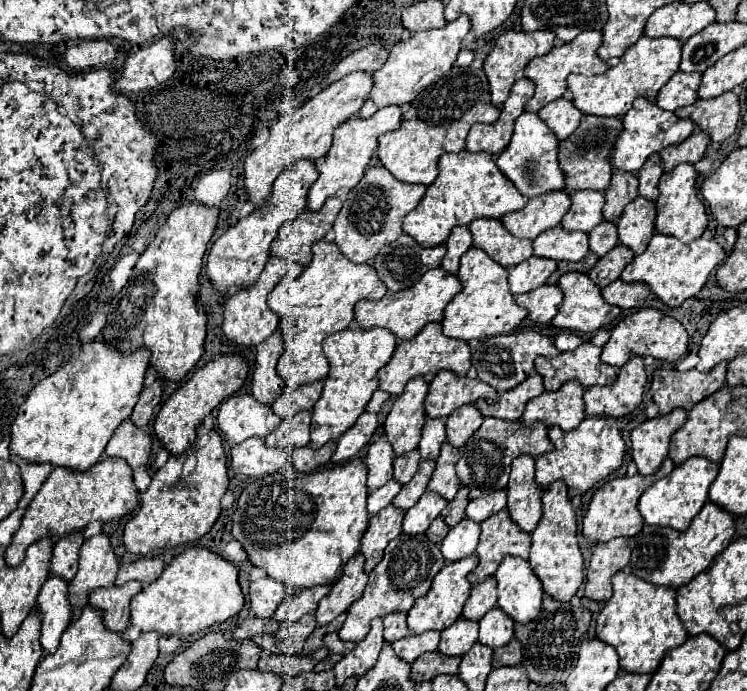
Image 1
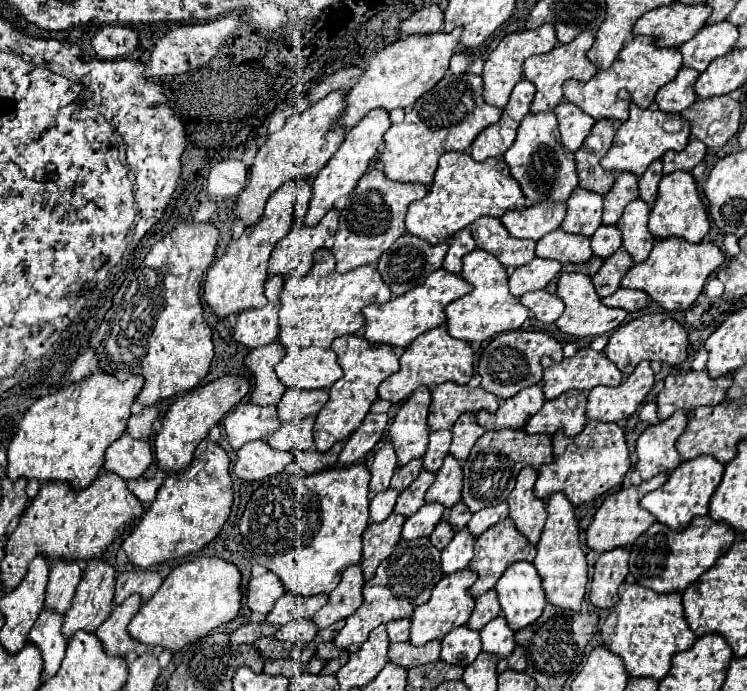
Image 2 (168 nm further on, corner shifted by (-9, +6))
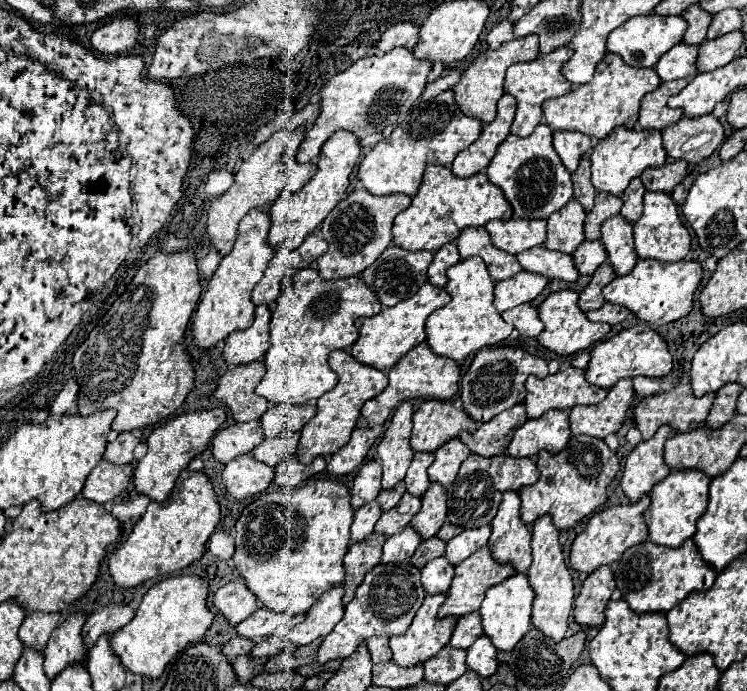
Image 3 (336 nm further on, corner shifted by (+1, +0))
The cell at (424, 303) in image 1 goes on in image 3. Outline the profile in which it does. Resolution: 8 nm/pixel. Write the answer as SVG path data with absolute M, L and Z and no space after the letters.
M426 282L412 298L406 298L398 302L392 308L384 308L380 314L370 318L358 318L358 340L352 346L352 356L362 362L370 364L378 370L390 370L410 348L426 340L426 318L446 306L450 302L450 294L444 288L438 288L430 282Z

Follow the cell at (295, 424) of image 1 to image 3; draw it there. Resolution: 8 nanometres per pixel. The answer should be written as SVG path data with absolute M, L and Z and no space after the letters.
M284 432L276 438L264 438L264 442L258 444L252 450L252 454L256 460L260 460L264 464L276 466L278 462L296 454L298 440L300 440L300 432Z

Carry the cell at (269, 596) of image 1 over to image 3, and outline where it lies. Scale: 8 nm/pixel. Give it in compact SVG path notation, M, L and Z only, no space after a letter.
M244 580L228 582L226 586L222 586L214 594L214 604L232 626L240 624L260 608L258 598L250 592L250 588L246 588Z

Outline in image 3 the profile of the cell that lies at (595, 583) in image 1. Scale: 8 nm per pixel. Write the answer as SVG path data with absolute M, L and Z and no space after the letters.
M608 566L596 568L582 582L582 590L574 600L574 620L582 626L602 626L604 608L616 588L614 574Z

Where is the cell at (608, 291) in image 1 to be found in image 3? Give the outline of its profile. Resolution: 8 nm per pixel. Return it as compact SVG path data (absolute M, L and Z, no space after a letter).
M606 302L602 308L598 310L590 310L586 312L586 316L592 322L606 322L606 324L618 324L628 316L628 310L624 306L614 306L610 302Z

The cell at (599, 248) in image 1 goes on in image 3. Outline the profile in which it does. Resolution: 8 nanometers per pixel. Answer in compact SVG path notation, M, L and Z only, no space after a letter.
M586 240L574 250L572 258L574 258L574 264L576 264L580 274L590 274L592 276L596 272L596 268L602 262L606 262L608 254L606 254L604 244L600 240Z

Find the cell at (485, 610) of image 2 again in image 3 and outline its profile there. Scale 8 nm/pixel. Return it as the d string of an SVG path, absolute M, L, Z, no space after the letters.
M470 612L462 618L458 618L458 624L456 624L456 630L450 638L450 644L466 650L480 634L482 634L482 618L478 612Z

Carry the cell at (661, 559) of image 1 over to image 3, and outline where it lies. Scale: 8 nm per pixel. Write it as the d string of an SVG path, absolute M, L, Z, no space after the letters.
M688 538L680 548L660 546L650 540L640 542L628 548L622 558L612 564L612 572L616 586L624 594L624 600L636 612L668 612L690 592L710 590L718 574L716 568L702 558L692 538Z

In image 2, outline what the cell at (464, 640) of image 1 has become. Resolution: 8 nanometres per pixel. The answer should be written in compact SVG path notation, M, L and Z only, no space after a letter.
M460 626L442 640L440 660L448 662L448 664L468 666L476 660L480 650L482 650L482 644L480 644L478 632L466 628L466 626Z

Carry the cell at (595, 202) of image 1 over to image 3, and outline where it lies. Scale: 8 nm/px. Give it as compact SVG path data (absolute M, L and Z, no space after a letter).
M572 198L566 206L556 210L548 218L548 238L544 242L550 250L560 250L572 254L584 238L584 218L586 210Z

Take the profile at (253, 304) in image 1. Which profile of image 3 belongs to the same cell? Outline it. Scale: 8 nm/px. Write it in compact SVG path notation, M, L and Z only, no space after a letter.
M266 306L256 308L256 320L246 330L236 330L224 340L224 358L230 366L260 360L268 350L268 322L272 312Z

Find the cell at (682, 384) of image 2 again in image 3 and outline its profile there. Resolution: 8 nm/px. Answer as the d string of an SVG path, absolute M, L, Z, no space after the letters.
M680 384L680 386L676 386L676 388L670 390L670 392L660 392L660 394L648 396L648 398L644 398L644 400L636 406L636 410L634 410L636 426L638 426L638 430L642 432L642 438L644 438L644 440L652 438L654 432L656 432L662 424L672 426L676 432L688 432L688 430L700 426L700 424L706 420L714 396L716 396L716 394L710 392L710 394L704 394L702 398L698 398L698 396L694 396L690 384Z

